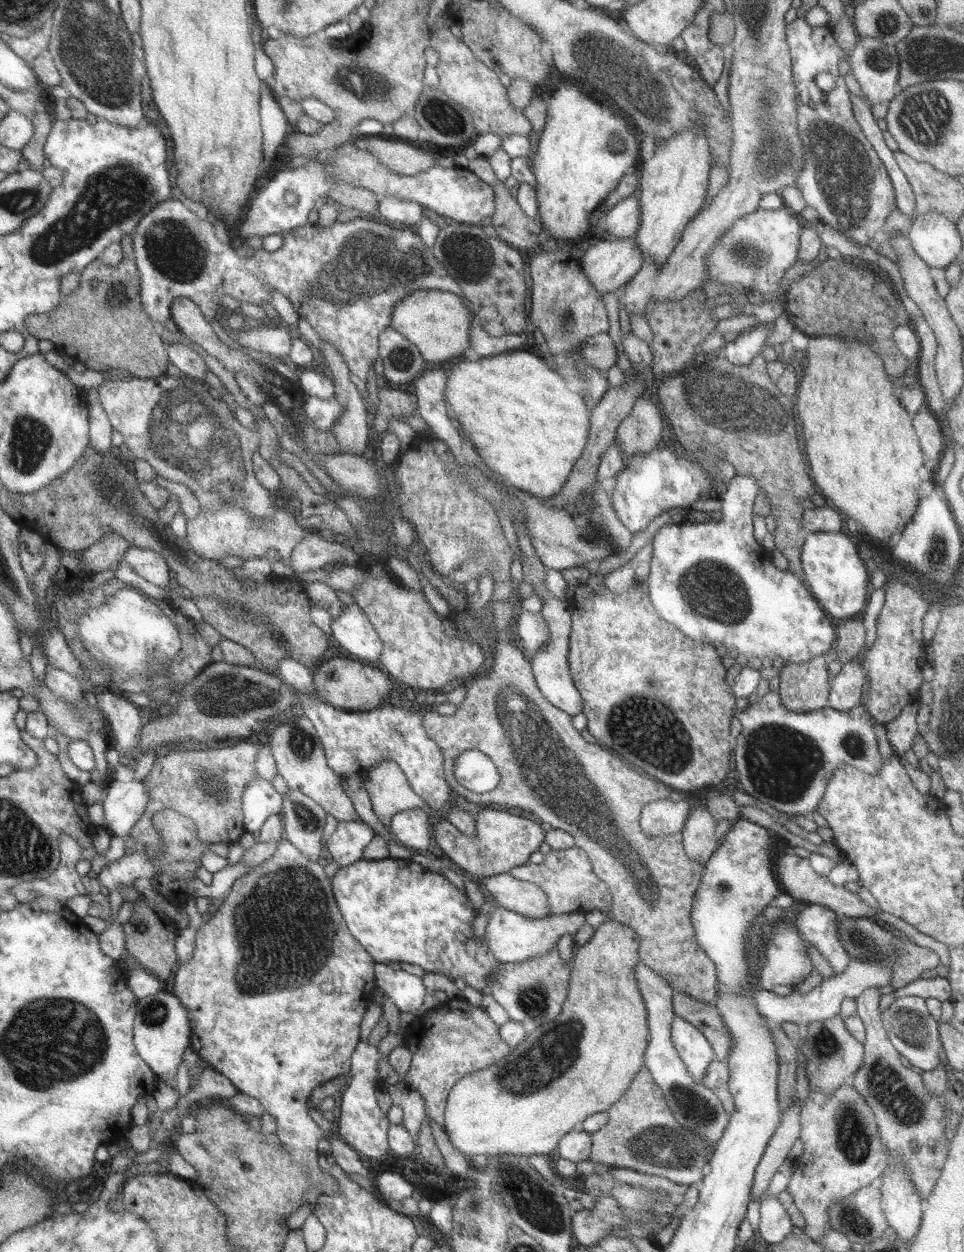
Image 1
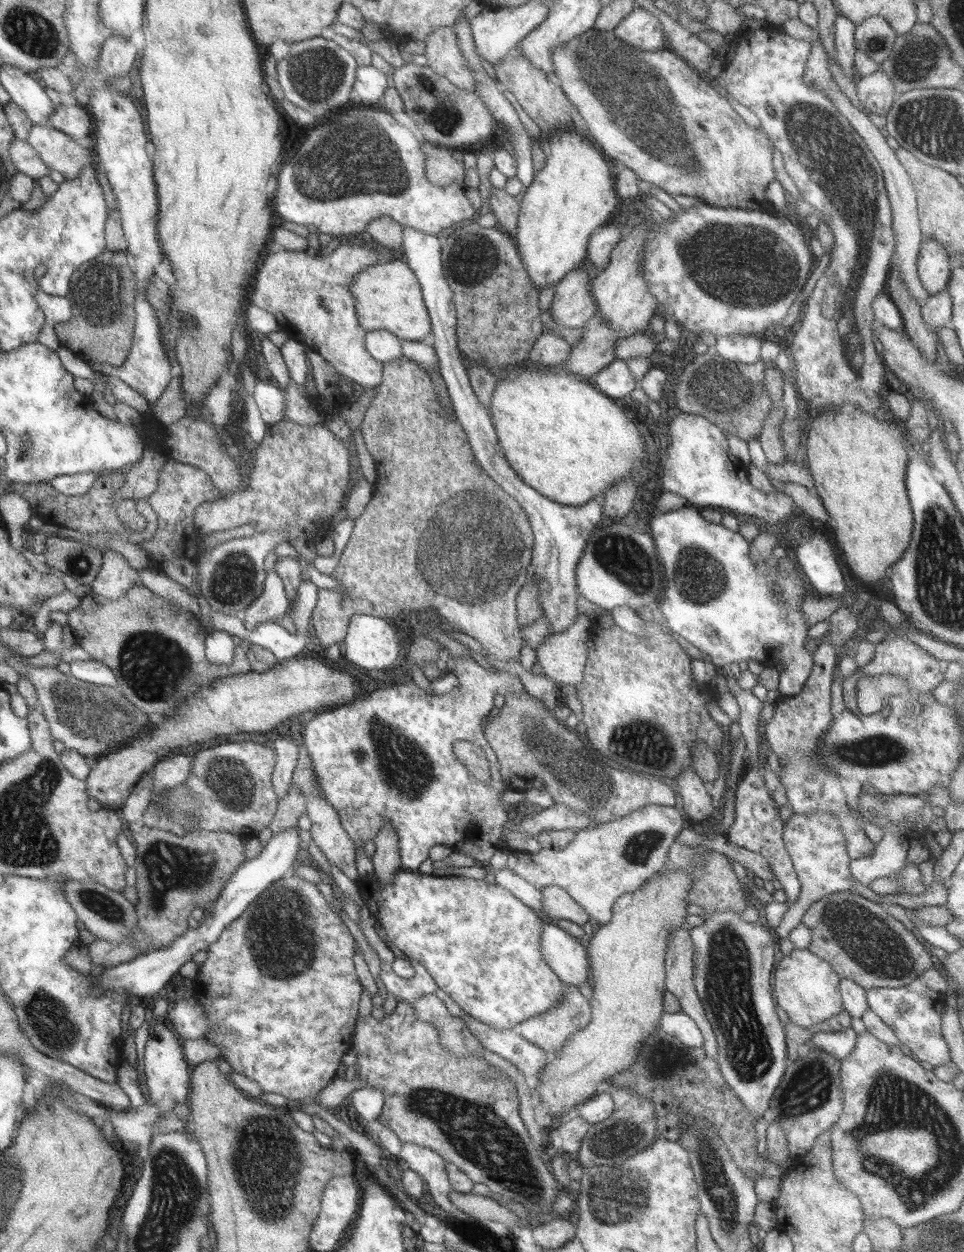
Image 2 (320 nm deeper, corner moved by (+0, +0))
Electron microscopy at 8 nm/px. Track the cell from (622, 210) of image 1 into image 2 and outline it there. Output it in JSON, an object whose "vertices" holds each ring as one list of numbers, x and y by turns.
{"vertices":[[574,129,559,130,554,136,548,138,548,154,546,164,539,170,526,187,519,204,519,221,515,230,515,241,529,270,530,279,537,289,544,286,557,285,569,274,584,263,586,254,590,266,597,272,604,271,609,264,609,258,614,247,621,241,626,230,622,225,605,225,616,212,616,206,621,198,617,195,610,158,587,136]]}

